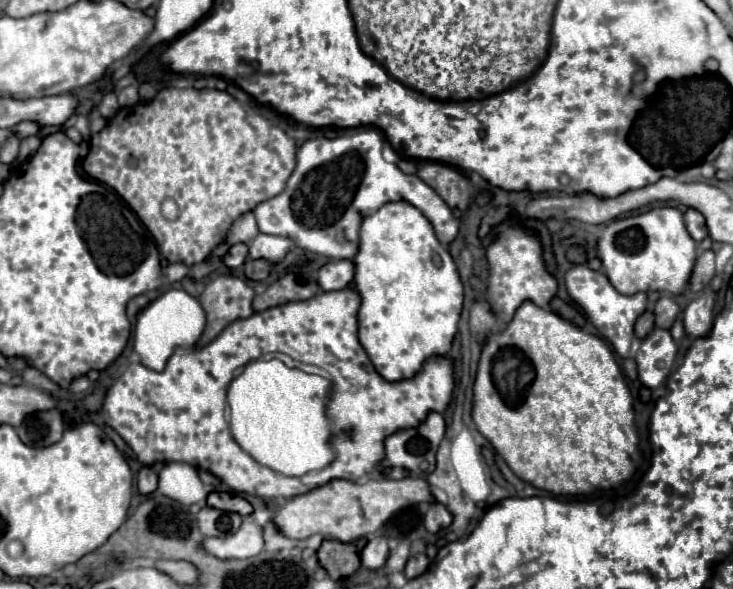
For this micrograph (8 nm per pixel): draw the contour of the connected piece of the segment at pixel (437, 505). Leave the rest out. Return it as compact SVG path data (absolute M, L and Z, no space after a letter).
M431 502L425 514L425 528L429 532L439 532L443 528L447 528L453 520L453 514L447 510L447 506L443 506L441 502Z

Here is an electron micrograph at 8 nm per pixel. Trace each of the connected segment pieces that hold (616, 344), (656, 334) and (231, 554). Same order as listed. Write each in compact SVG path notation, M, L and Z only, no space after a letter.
M585 264L573 266L567 272L567 292L585 310L585 314L589 316L593 326L599 330L599 334L611 342L611 346L615 348L619 356L625 358L629 354L631 340L633 340L633 324L637 316L645 310L647 294L645 292L637 292L633 296L619 294L601 270L589 270Z
M653 328L637 350L635 362L639 370L639 380L647 388L659 388L669 376L677 356L677 344L671 338L669 330Z
M249 516L237 534L227 538L207 538L201 542L203 550L219 560L245 560L257 556L263 550L261 526L257 526Z

